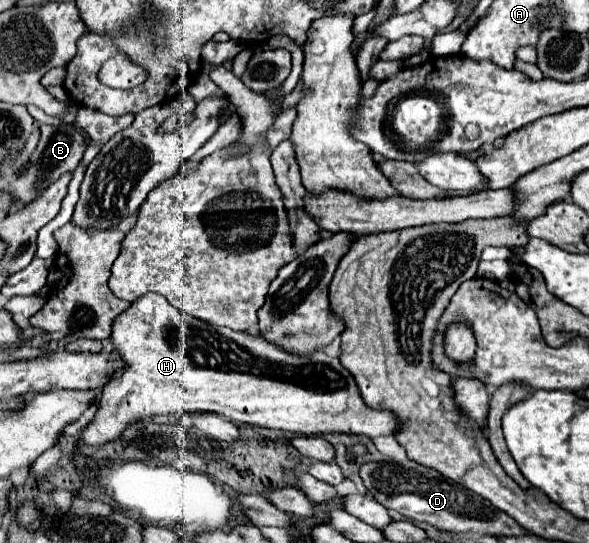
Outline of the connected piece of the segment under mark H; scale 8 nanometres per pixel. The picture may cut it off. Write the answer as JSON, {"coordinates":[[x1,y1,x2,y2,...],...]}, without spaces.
{"coordinates":[[147,293,131,303,131,308,115,318,111,340,115,350,127,360,127,372,119,380,111,380,101,394,103,408,99,408,95,420,85,428,83,440,91,446,99,446,115,440,123,428,149,414,179,414,179,412,215,412,231,422,243,422,263,428,279,428,295,434,319,434,319,432,345,432,363,434,369,438,397,434,401,422,393,412,369,408,351,372,341,366,339,358,327,356,323,350,309,356,291,354,285,348,271,344,263,338,253,338,229,328,215,328,213,324,197,318,183,318,163,296]]}

